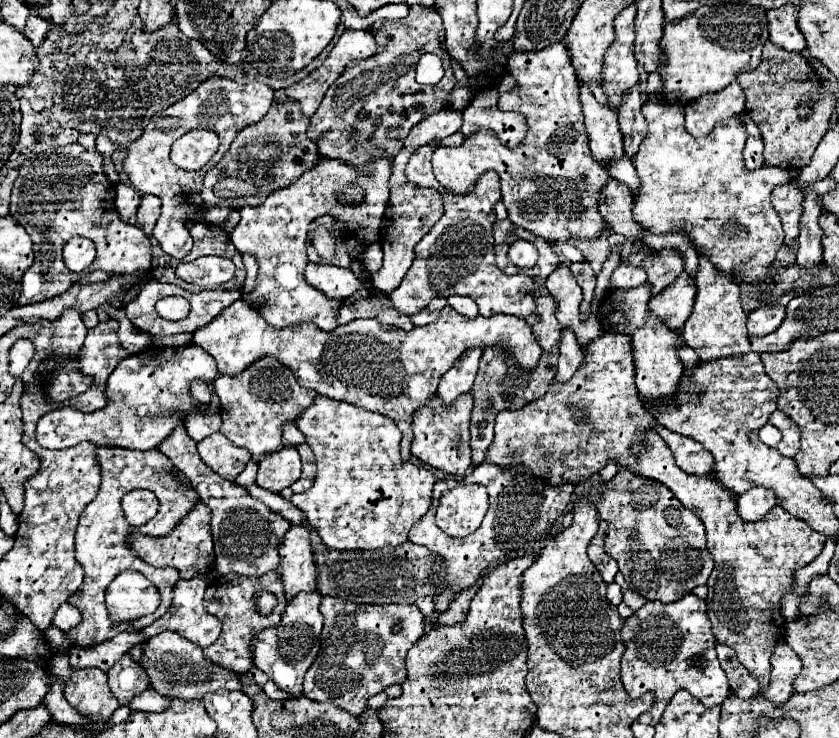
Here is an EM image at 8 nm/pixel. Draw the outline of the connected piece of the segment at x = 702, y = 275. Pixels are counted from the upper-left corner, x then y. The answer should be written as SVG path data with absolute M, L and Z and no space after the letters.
M700 256L700 270L696 276L696 302L690 318L682 328L684 342L692 346L702 362L714 362L718 358L744 356L750 352L750 340L744 330L746 312L740 306L740 288L734 278L722 278L722 274Z

